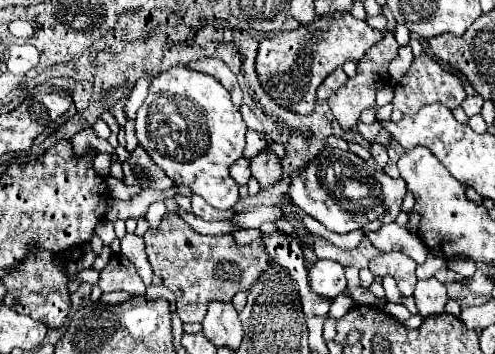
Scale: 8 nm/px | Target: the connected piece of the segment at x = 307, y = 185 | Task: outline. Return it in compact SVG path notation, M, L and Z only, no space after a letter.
M323 149L301 173L291 173L289 181L289 201L335 233L361 229L375 219L383 223L395 221L405 193L407 183L401 177L391 179L387 173L369 167L361 157L341 149Z

